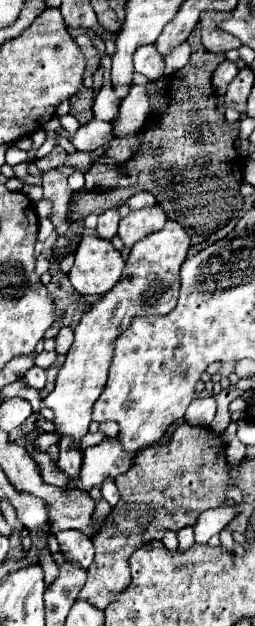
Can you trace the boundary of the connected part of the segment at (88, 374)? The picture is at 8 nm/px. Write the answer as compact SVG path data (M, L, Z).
M167 221L167 225L151 233L133 245L127 265L123 269L121 281L105 293L105 297L85 309L77 327L75 339L67 353L67 361L57 375L55 389L43 399L43 403L55 411L55 433L61 437L69 435L79 445L81 437L89 429L91 409L99 399L109 373L109 363L113 359L113 343L125 327L133 321L133 317L143 315L165 315L175 307L175 299L179 295L179 269L189 251L189 235L177 221Z

